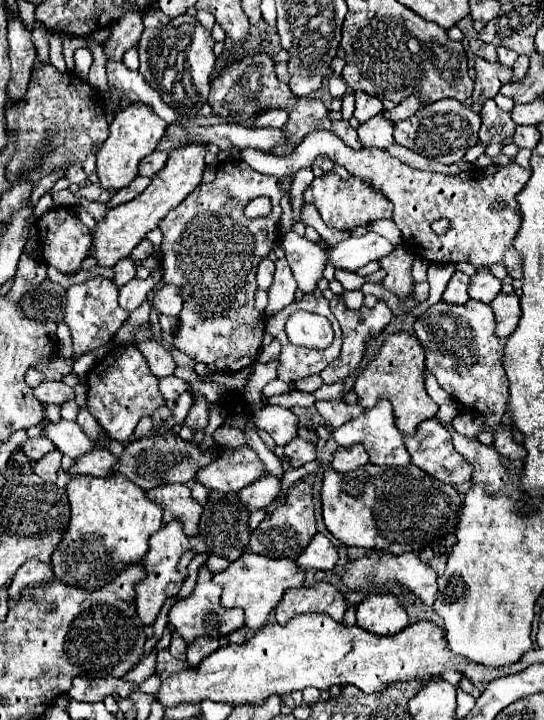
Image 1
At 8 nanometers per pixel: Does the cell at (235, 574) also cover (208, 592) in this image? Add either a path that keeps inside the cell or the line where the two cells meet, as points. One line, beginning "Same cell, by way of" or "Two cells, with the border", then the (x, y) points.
Two cells, with the border (215, 574), (213, 582), (221, 587), (222, 607), (225, 607), (229, 610), (233, 608), (239, 608), (241, 610), (244, 610), (245, 628)

